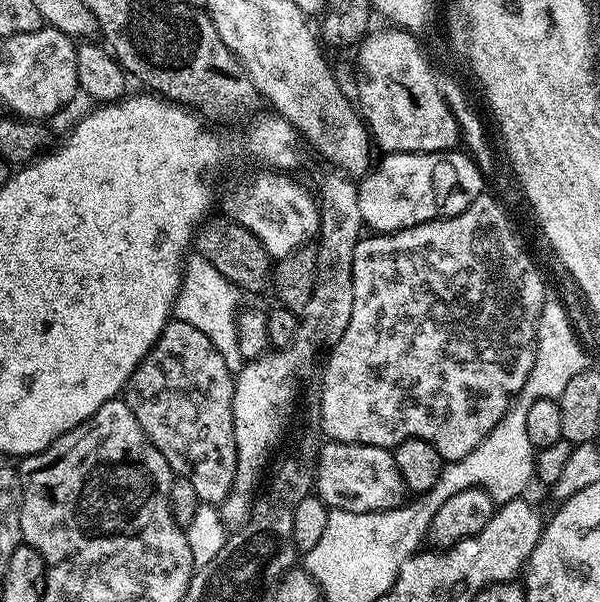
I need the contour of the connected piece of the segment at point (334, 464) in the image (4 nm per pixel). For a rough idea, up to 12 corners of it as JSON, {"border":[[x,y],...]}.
{"border":[[322,445],[330,510],[392,510],[403,483],[386,447]]}

